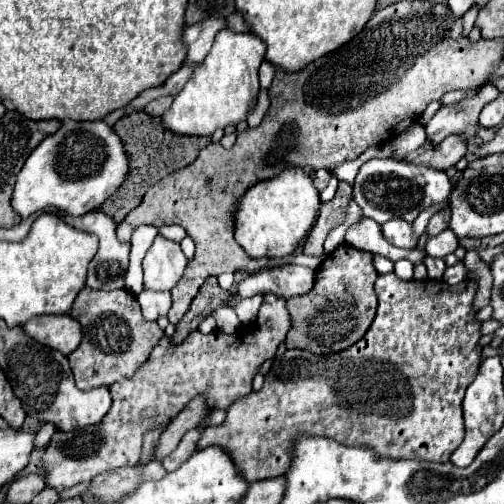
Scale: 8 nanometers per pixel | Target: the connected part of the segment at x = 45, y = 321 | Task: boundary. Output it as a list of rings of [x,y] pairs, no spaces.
[[[38,315],[32,317],[24,329],[32,339],[60,351],[62,355],[70,355],[82,341],[82,327],[70,315]]]

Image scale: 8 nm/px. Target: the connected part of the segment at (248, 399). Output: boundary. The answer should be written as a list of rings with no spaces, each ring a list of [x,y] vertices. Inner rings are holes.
[[[394,273],[378,275],[378,311],[370,329],[358,343],[332,355],[314,355],[304,349],[292,349],[282,357],[274,357],[264,387],[236,399],[220,425],[206,427],[198,441],[198,449],[210,445],[226,449],[248,483],[286,473],[292,459],[292,447],[300,433],[332,437],[348,447],[370,447],[378,457],[386,459],[446,463],[464,439],[462,399],[480,367],[482,347],[478,345],[478,339],[482,337],[482,323],[476,319],[478,311],[472,305],[478,285],[474,281],[462,281],[458,285],[432,279],[424,281],[402,281]]]

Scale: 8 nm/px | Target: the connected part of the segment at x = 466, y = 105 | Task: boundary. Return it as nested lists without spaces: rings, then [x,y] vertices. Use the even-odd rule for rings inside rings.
[[[464,99],[454,105],[440,107],[426,125],[428,141],[432,145],[442,143],[448,135],[474,137],[478,131],[478,113],[492,99]]]

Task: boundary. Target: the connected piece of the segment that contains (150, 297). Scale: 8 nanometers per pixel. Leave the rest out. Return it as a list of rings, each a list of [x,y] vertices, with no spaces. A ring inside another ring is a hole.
[[[144,289],[138,295],[138,303],[142,307],[142,313],[148,321],[156,321],[158,317],[166,315],[170,309],[170,291],[150,291]]]

